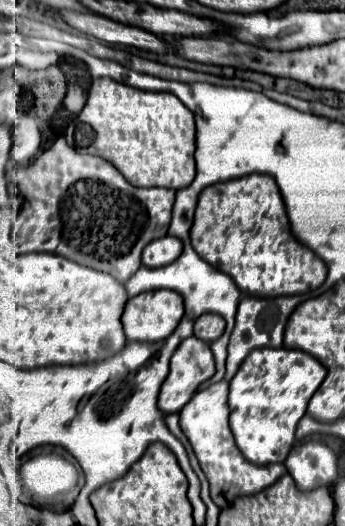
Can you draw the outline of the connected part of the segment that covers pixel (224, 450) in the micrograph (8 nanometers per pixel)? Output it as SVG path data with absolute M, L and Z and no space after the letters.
M225 380L211 384L209 388L197 392L179 412L179 416L181 416L179 424L199 458L201 470L205 472L205 476L211 484L211 498L219 508L231 504L237 496L257 494L263 488L269 488L275 480L279 480L279 476L283 476L287 472L283 464L255 466L243 458L243 454L239 452L239 448L233 440L233 432L229 428L227 392L229 392L229 384Z

